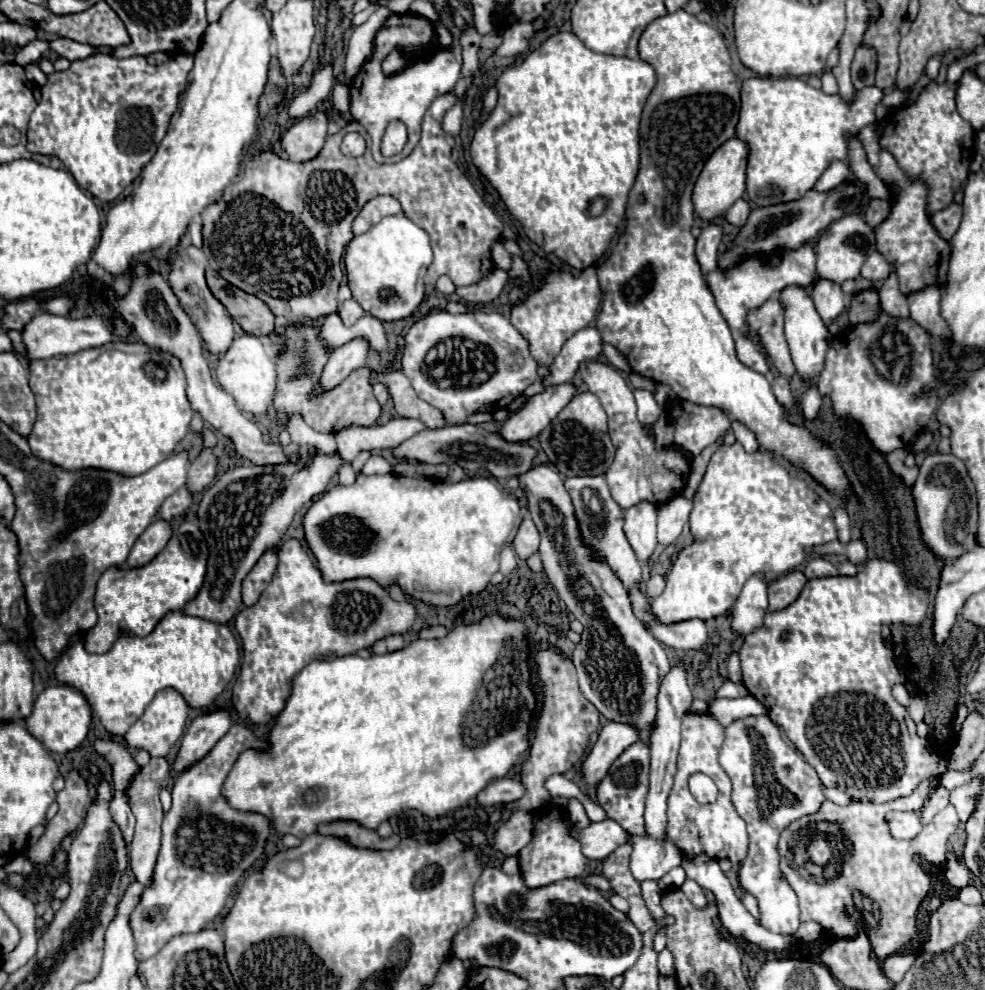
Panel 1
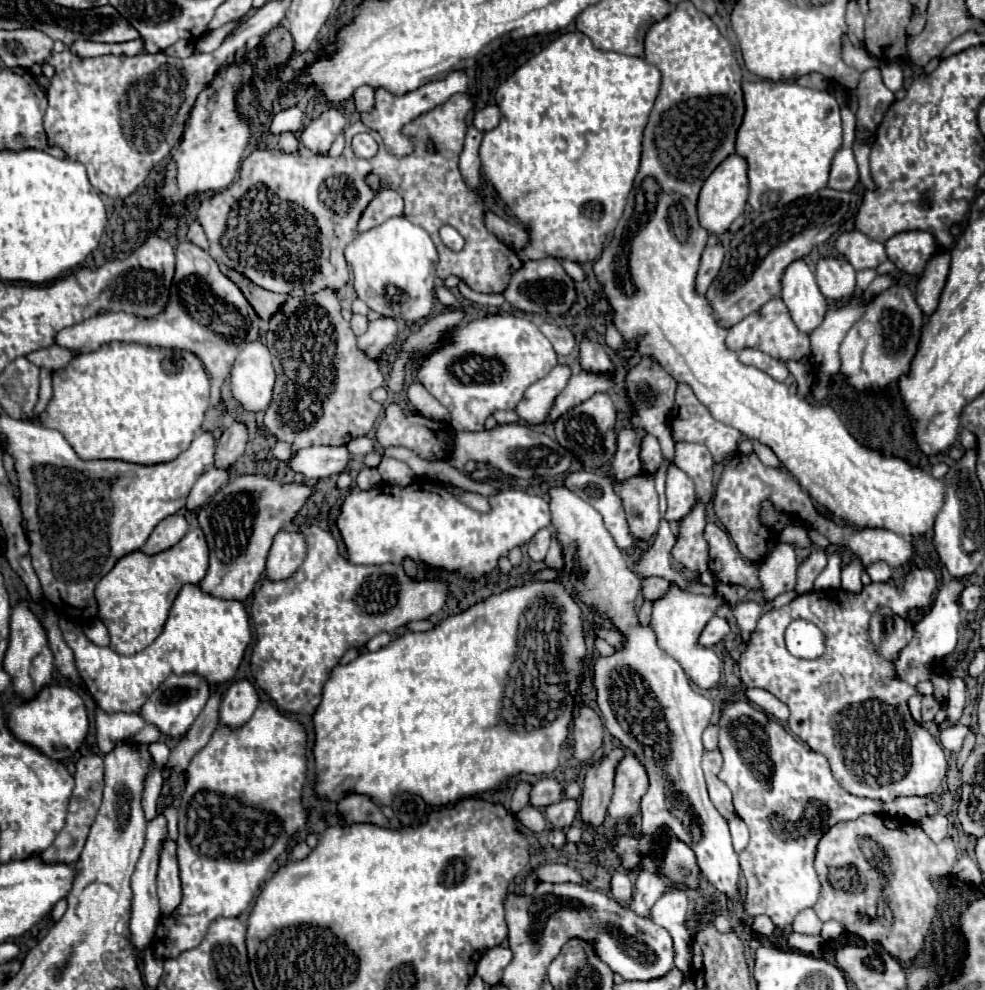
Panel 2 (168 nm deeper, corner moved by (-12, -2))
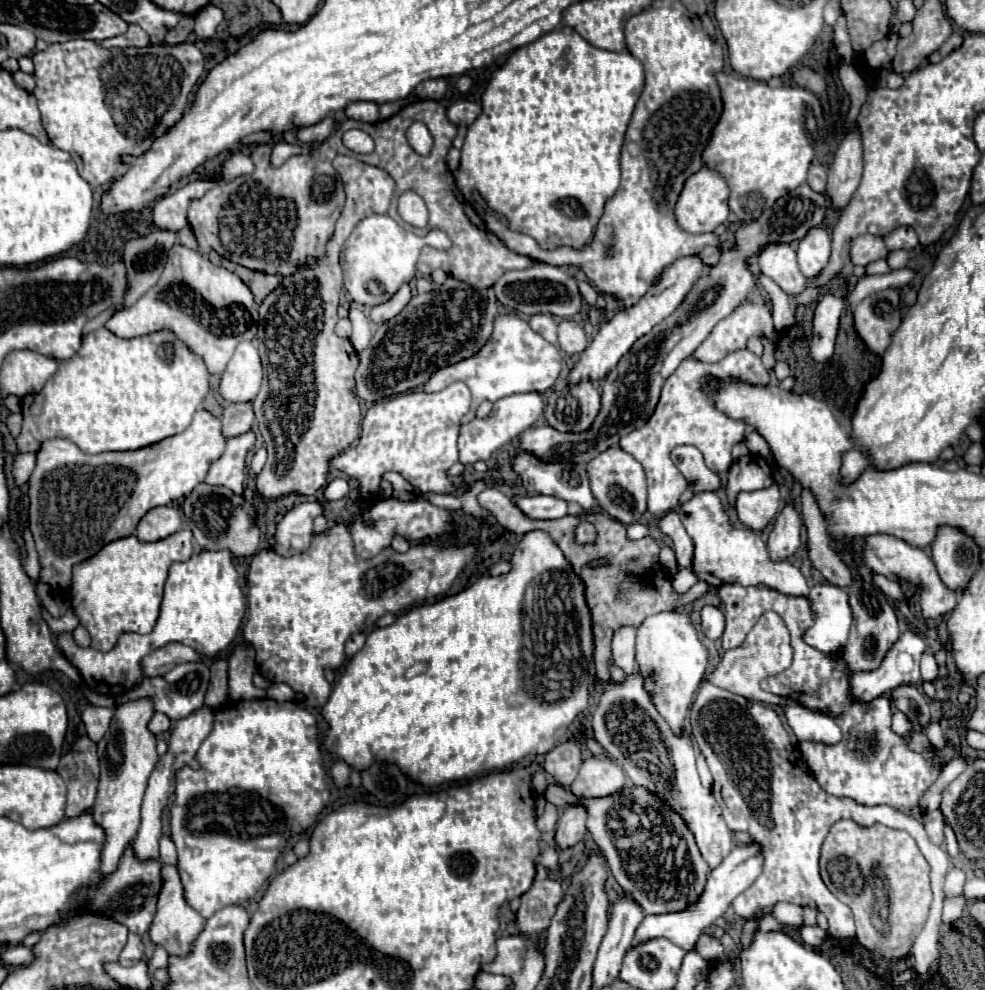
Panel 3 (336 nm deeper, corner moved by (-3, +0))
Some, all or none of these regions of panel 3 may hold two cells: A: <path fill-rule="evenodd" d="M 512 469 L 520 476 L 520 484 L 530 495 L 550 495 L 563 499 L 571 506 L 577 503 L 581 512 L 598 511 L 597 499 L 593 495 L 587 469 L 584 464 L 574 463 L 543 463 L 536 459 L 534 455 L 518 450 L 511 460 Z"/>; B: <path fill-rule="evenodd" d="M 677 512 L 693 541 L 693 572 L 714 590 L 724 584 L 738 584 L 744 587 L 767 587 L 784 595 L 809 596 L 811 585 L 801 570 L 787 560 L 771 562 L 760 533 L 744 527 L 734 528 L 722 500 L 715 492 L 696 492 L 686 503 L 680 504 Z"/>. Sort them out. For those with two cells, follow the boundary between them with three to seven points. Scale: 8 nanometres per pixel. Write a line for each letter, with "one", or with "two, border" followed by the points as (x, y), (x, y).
A: one
B: one

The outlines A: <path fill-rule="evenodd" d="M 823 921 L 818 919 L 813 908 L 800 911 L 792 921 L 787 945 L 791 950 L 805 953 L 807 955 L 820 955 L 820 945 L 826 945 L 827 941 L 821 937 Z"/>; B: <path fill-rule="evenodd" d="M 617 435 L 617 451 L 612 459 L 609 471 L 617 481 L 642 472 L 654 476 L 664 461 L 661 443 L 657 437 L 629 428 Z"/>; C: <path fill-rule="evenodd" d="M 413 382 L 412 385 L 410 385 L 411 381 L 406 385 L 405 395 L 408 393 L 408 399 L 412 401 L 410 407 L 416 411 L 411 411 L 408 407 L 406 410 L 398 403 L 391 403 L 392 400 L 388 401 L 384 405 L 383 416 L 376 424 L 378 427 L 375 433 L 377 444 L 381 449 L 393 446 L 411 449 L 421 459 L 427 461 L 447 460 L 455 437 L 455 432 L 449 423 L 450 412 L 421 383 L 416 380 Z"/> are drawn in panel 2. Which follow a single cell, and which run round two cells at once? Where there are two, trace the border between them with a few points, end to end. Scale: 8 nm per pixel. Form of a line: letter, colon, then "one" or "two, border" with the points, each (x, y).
A: two, border (790, 931), (808, 935), (820, 934)
B: two, border (640, 435), (638, 440), (638, 456), (643, 471)
C: two, border (416, 411), (432, 419), (442, 419), (448, 422)

